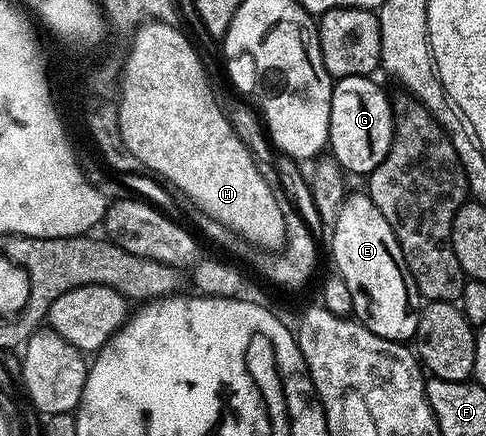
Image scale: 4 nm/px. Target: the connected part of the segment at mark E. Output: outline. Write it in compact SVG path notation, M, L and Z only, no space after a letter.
M349 194L345 198L342 213L338 217L338 225L331 230L332 259L336 262L335 270L346 281L346 289L350 289L352 309L355 318L363 323L378 337L408 341L418 329L418 321L422 310L422 296L406 261L402 257L402 245L398 237L394 237L394 229L390 229L390 221L378 213L367 194Z

